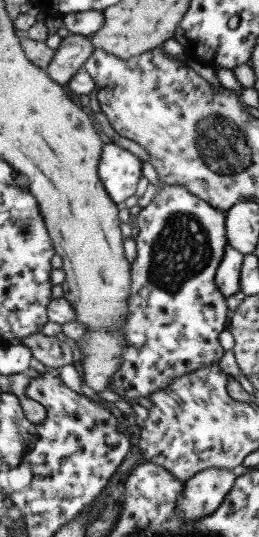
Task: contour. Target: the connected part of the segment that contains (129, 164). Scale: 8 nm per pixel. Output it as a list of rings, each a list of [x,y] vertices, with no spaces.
[[[105,142],[101,156],[99,156],[99,162],[97,162],[97,175],[99,175],[99,181],[103,183],[103,189],[111,198],[111,201],[120,206],[136,192],[136,182],[142,176],[141,161],[133,153],[123,149],[121,145]]]

